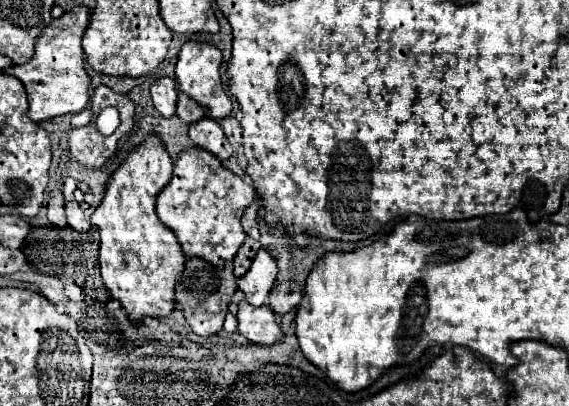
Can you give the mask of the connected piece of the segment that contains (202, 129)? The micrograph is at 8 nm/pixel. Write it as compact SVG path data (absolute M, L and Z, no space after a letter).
M203 118L189 126L189 138L203 150L217 156L221 162L225 162L233 150L231 144L223 132L223 128L213 118Z

